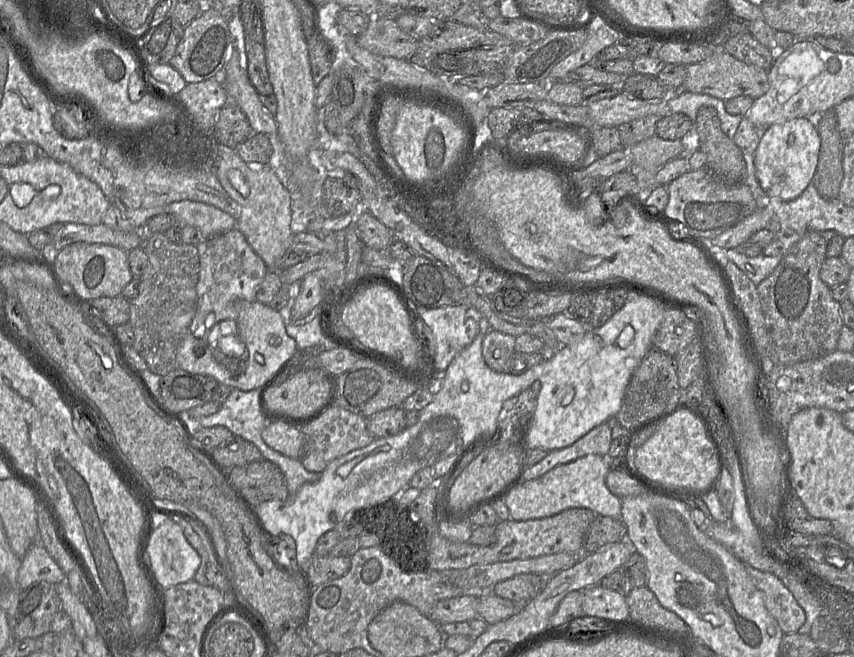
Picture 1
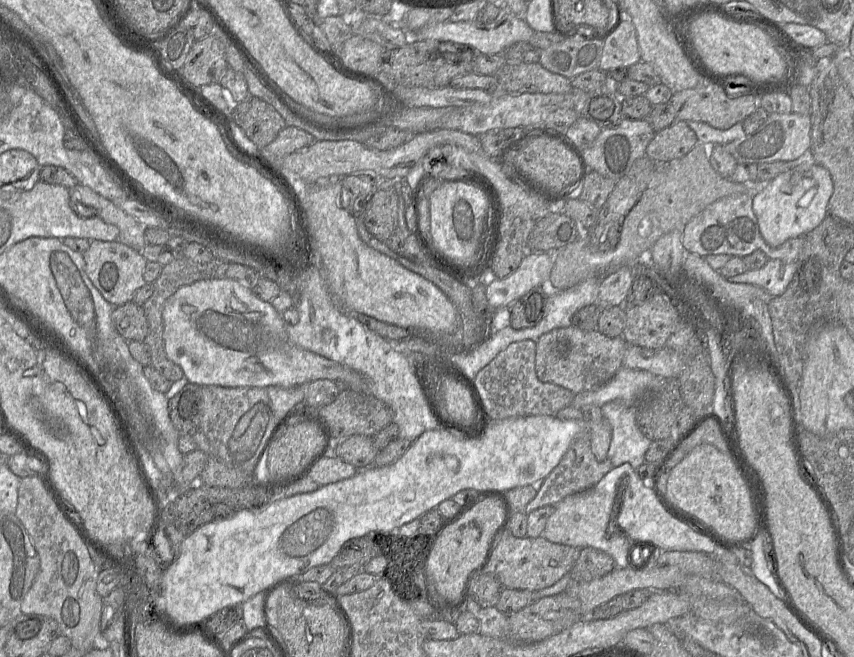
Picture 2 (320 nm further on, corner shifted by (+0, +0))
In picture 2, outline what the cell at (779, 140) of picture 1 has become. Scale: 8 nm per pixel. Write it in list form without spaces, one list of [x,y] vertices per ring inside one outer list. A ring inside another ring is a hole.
[[[818,163],[799,165],[776,176],[752,199],[753,210],[765,242],[771,247],[779,247],[788,239],[803,237],[819,226],[829,215],[828,203],[833,190],[829,171]]]

